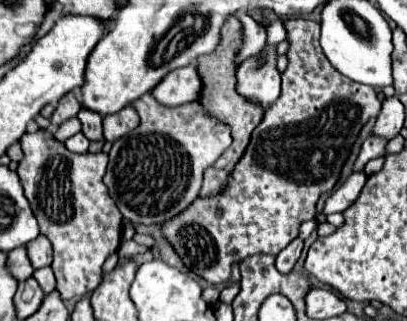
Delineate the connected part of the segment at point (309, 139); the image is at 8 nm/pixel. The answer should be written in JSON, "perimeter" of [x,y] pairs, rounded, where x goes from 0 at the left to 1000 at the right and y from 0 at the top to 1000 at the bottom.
{"perimeter":[[[705,56],[695,81],[705,93],[710,131],[710,199],[690,237],[690,299],[671,336],[651,349],[641,386],[627,399],[607,474],[572,530],[572,548],[563,548],[563,579],[553,598],[543,598],[543,611],[484,617],[459,648],[459,660],[445,660],[445,673],[430,673],[425,692],[400,704],[405,741],[425,760],[455,829],[514,885],[558,885],[568,866],[572,816],[622,791],[681,798],[715,748],[730,741],[735,704],[774,679],[774,636],[784,611],[818,592],[882,405],[936,343],[936,318],[916,274],[848,249],[848,237],[838,237],[808,199],[808,187],[799,187],[799,168],[784,143],[779,69],[749,56]]]}

